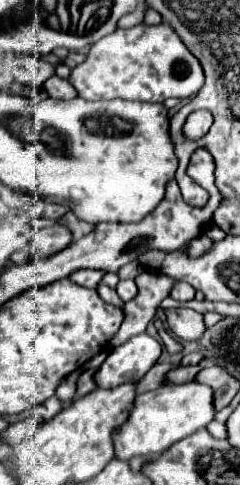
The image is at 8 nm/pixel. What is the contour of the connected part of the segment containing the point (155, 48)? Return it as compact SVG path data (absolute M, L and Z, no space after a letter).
M139 23L131 29L115 29L99 39L87 59L71 69L69 83L77 95L87 101L97 99L137 99L149 103L163 103L167 97L191 97L203 85L203 69L199 61L187 51L183 41L167 25Z

